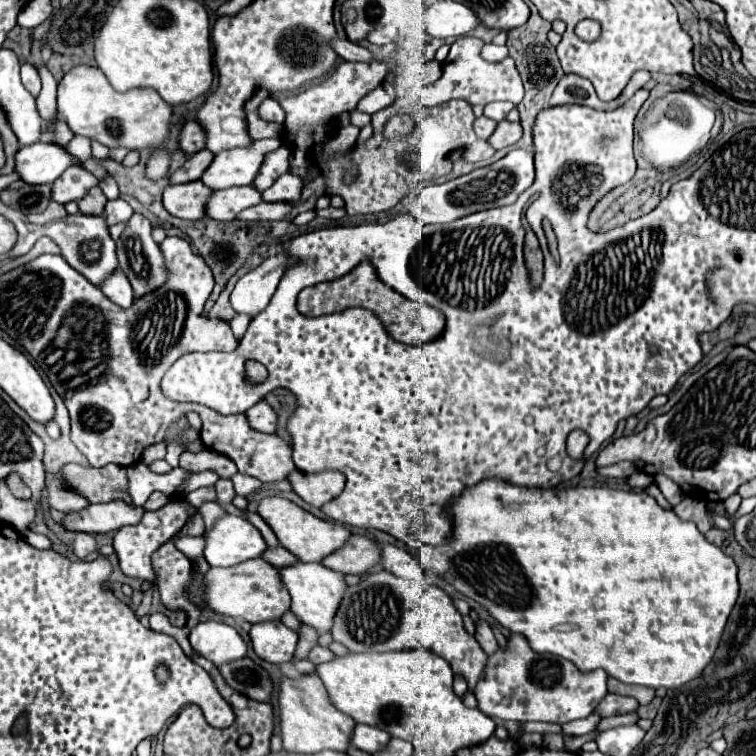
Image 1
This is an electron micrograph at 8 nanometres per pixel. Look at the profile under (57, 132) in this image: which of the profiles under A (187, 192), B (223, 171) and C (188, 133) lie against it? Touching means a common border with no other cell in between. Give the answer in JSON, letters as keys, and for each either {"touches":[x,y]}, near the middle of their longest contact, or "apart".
{"A":"apart","B":"apart","C":"apart"}

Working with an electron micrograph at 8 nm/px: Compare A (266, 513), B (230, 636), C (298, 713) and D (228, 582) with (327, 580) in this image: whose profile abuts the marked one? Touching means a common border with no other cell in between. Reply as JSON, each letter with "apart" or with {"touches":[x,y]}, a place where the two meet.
{"A":{"touches":[308,562]},"B":"apart","C":"apart","D":{"touches":[284,587]}}

